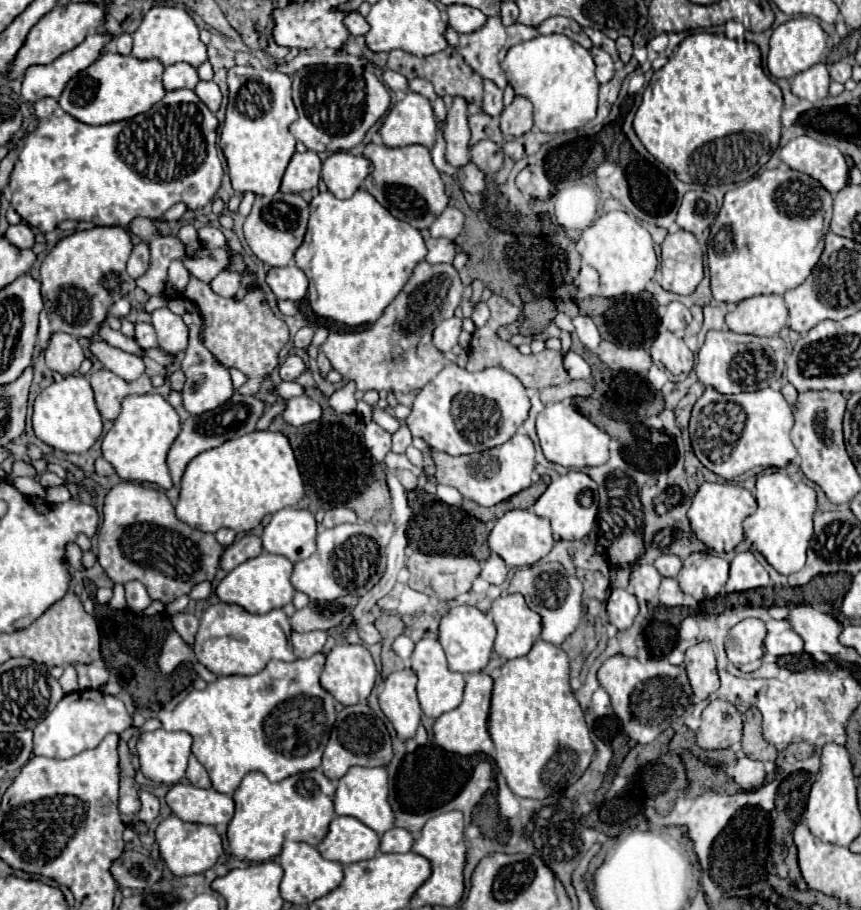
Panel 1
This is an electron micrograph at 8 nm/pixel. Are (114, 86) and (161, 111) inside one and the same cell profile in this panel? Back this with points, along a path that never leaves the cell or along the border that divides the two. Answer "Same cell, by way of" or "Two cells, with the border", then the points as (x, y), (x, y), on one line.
Two cells, with the border (102, 125), (120, 122), (120, 120), (128, 120), (128, 118), (133, 118), (138, 114), (147, 112), (156, 102), (159, 102), (164, 97), (167, 91)

